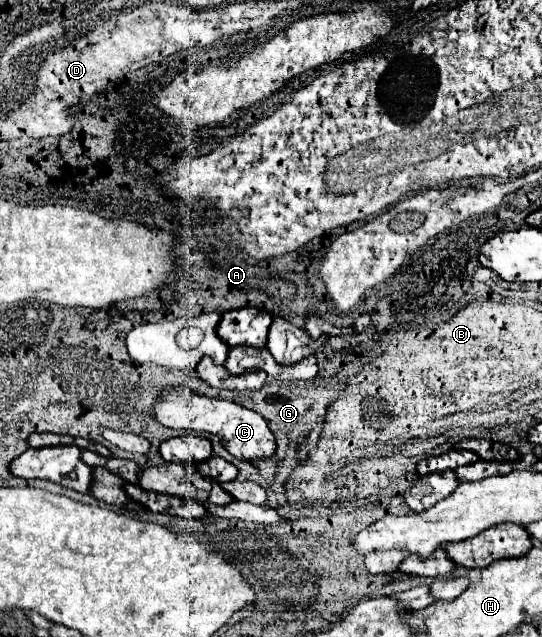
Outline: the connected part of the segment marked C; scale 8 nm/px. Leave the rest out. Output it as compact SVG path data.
M166 389L162 399L156 403L154 415L162 425L172 429L208 431L218 435L222 445L228 449L228 453L244 461L258 461L258 459L272 457L276 453L276 439L272 431L268 429L266 421L262 419L262 415L232 401L208 399L188 389Z

